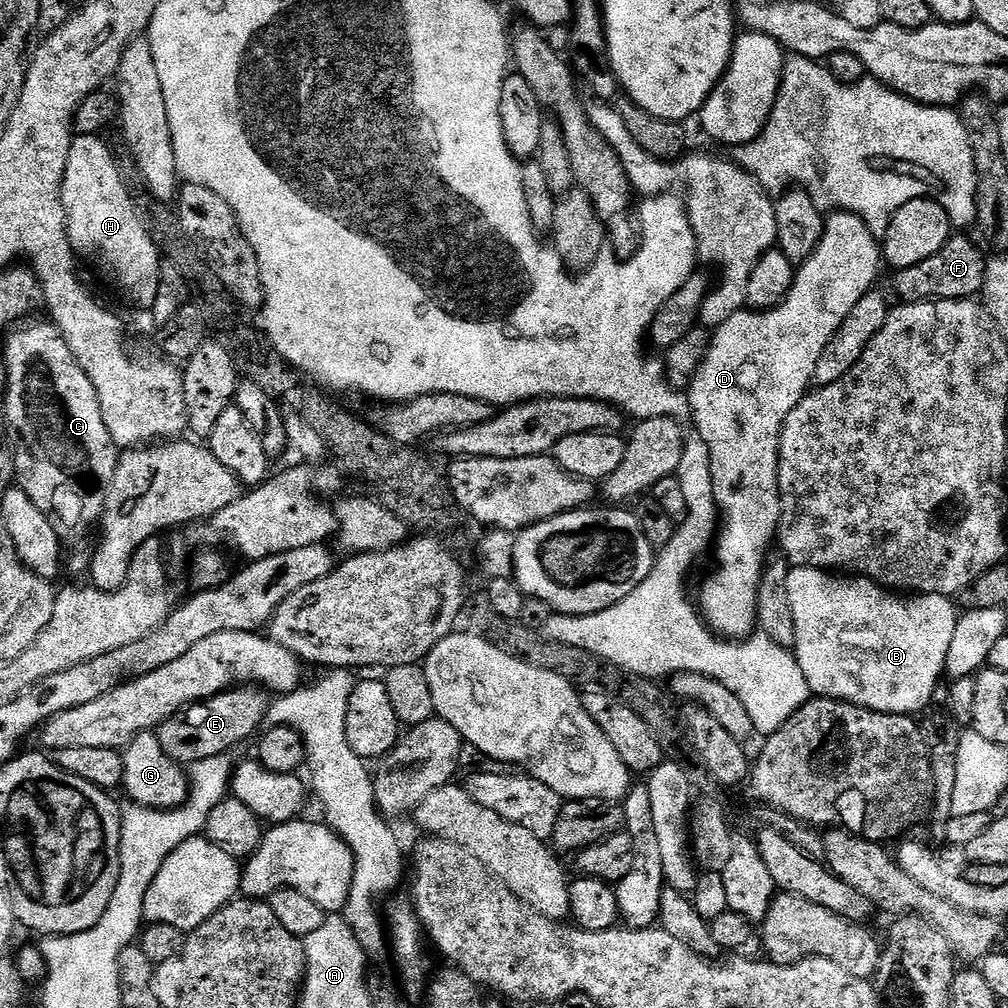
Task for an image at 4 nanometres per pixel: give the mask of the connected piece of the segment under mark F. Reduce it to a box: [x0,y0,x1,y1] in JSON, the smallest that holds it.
[895,235,986,304]

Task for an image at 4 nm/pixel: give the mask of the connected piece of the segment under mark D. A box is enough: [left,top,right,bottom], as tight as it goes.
[687,212,882,638]

